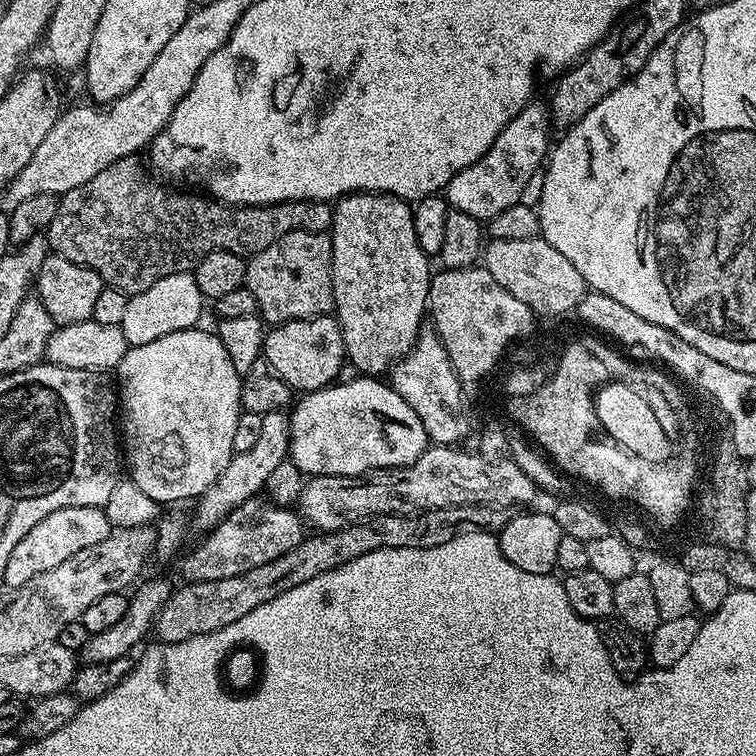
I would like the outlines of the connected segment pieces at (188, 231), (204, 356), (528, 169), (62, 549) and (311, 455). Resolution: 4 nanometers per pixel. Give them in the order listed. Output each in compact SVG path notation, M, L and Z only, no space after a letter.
M127 156L118 162L114 162L110 166L106 166L106 170L102 170L102 174L94 174L94 178L90 178L90 182L86 182L82 186L78 186L74 190L65 192L59 197L56 213L52 216L52 221L46 226L49 246L53 253L70 258L70 262L78 262L85 264L88 268L92 268L104 279L105 285L110 288L117 288L123 292L127 292L129 296L138 294L142 290L150 290L150 286L154 286L154 282L158 282L158 278L166 278L170 274L174 274L178 269L192 270L195 269L196 263L206 254L210 254L214 250L226 250L230 254L238 254L245 258L251 258L257 252L266 250L266 246L270 246L270 242L278 242L278 238L282 238L282 234L290 234L298 230L306 230L307 232L328 232L332 227L332 214L334 211L331 203L323 200L292 200L288 204L261 204L258 208L245 208L243 206L233 206L218 200L209 198L207 195L199 194L195 196L192 192L171 192L168 188L159 188L154 181L148 177L149 169L139 164L136 156Z
M197 326L178 330L174 334L162 334L162 338L154 338L154 342L131 345L127 354L122 358L122 362L118 362L118 366L114 369L114 376L120 379L120 384L118 383L118 408L122 413L122 456L126 461L127 471L128 468L132 471L130 479L132 483L138 486L138 490L143 490L148 497L154 498L156 503L161 506L172 504L175 500L195 501L210 486L214 486L218 474L222 474L222 470L226 470L226 466L234 454L232 450L234 446L234 426L238 426L238 418L242 411L240 406L240 381L242 376L241 373L234 370L234 362L230 362L230 358L215 331L203 332L202 329L203 327Z
M529 102L507 124L502 134L498 134L494 146L490 146L490 150L486 150L486 154L478 158L478 162L454 174L446 189L446 199L455 211L487 222L502 214L502 210L510 210L510 206L520 203L526 182L530 182L531 176L542 168L550 152L550 112L545 105L543 108L536 103Z
M74 506L66 510L54 510L54 514L42 518L14 551L6 562L6 574L3 576L3 583L8 583L9 589L15 590L31 584L33 578L46 570L54 570L66 558L74 558L78 550L86 550L90 546L98 546L107 538L108 533L113 531L112 523L106 518L103 508L91 508L90 506Z
M363 374L355 378L357 380L348 380L345 384L333 382L327 388L320 388L316 392L305 392L291 409L288 455L292 464L309 477L361 476L376 468L401 468L412 464L429 447L428 431L422 426L422 418L418 418L418 414L410 410L406 398L397 394L391 383Z

